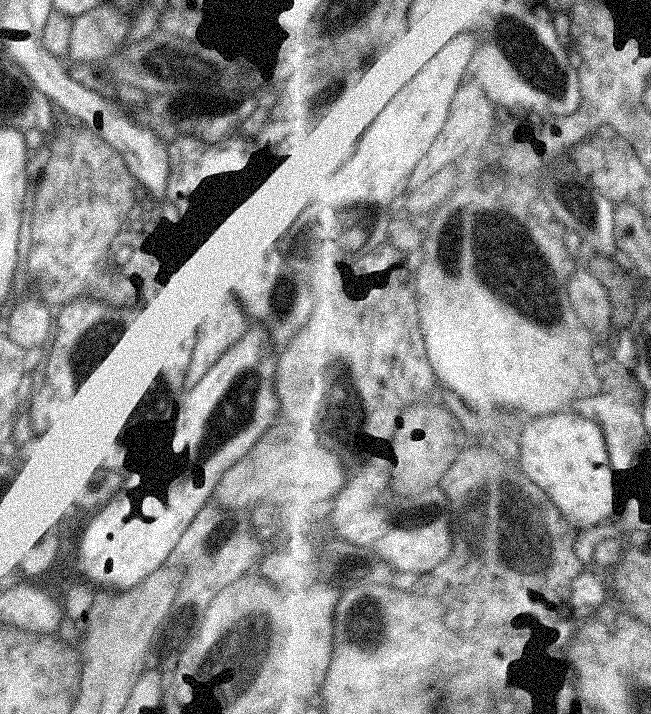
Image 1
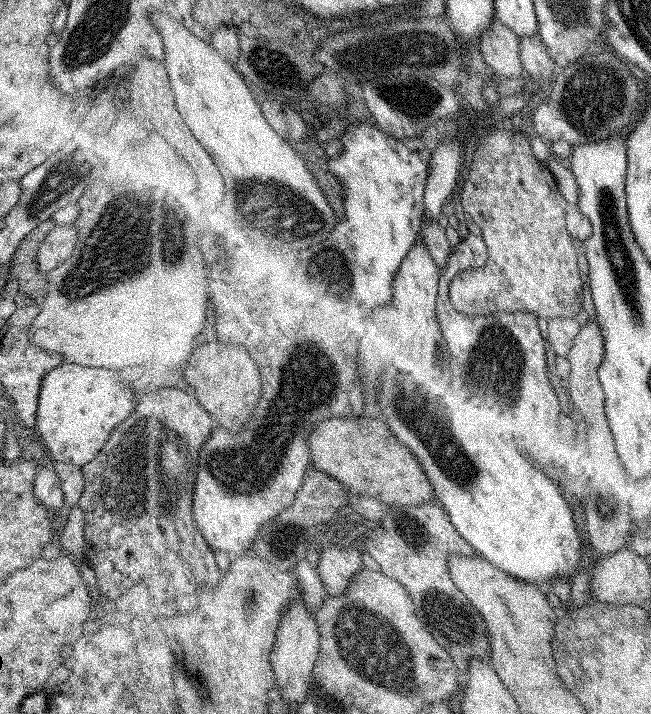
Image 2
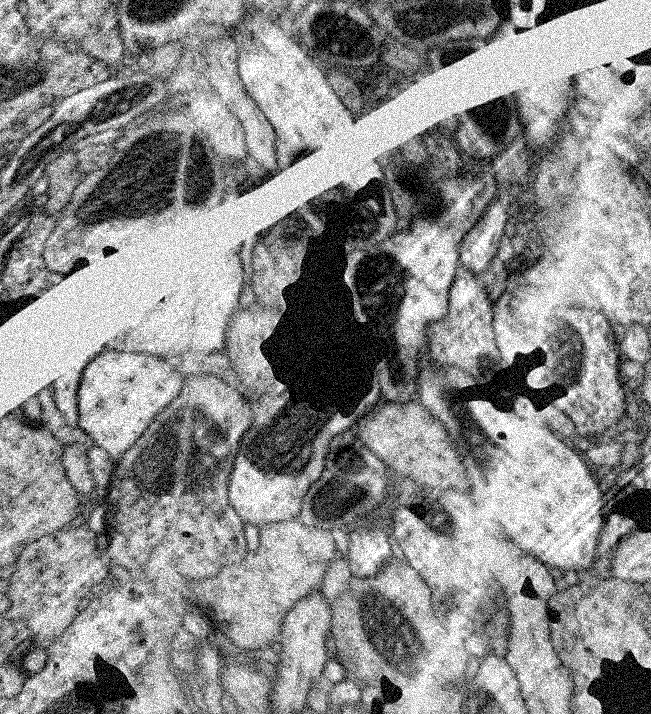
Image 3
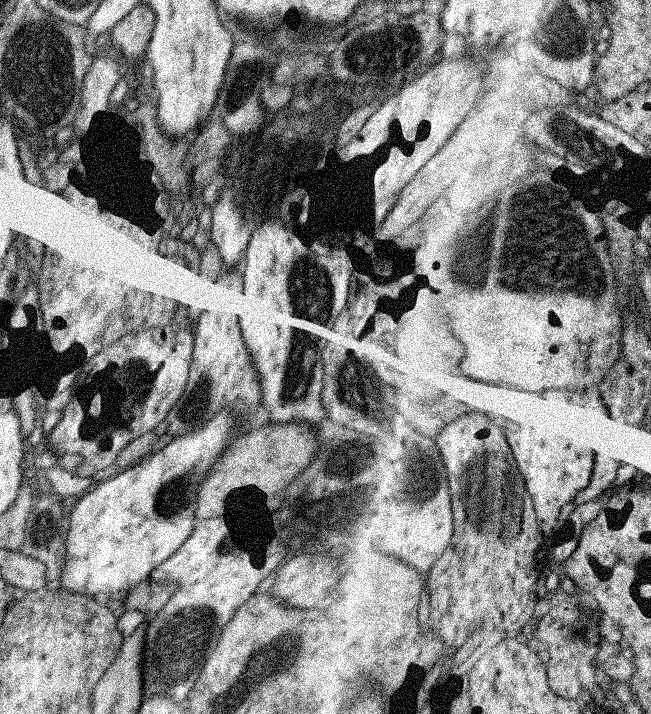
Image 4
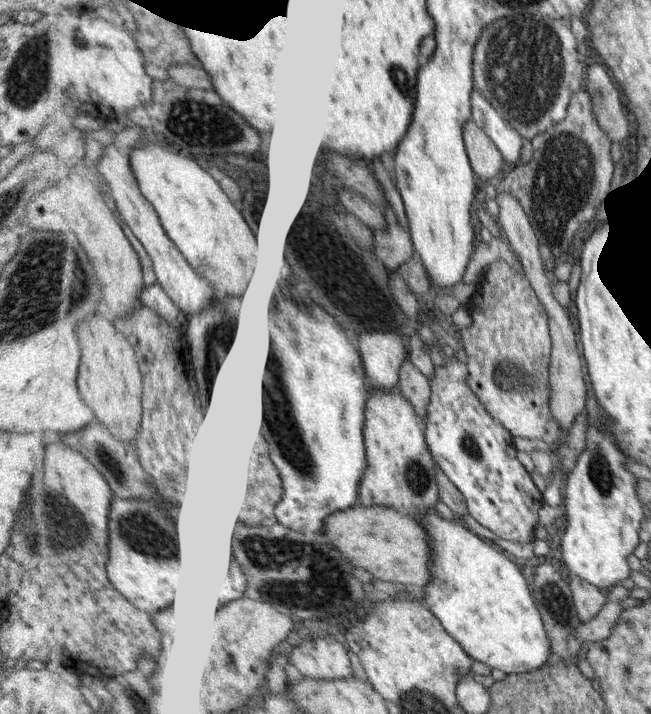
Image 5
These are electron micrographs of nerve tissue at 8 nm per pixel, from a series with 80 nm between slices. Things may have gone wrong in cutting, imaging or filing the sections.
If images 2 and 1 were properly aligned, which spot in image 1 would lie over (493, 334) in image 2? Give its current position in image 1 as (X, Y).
(106, 335)

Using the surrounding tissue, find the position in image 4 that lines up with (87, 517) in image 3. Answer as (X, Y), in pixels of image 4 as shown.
(561, 577)

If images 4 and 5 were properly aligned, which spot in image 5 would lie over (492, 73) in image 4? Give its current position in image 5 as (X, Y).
(104, 142)

